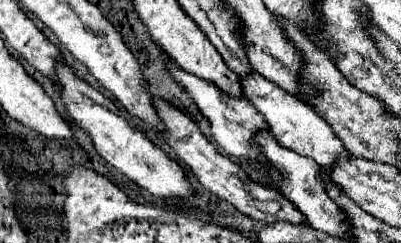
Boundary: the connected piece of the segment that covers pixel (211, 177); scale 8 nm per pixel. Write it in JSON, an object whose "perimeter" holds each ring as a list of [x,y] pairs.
{"perimeter":[[[155,97],[155,107],[161,115],[161,121],[165,123],[163,139],[191,167],[191,171],[195,173],[195,177],[201,181],[201,185],[205,189],[209,189],[217,197],[233,203],[233,207],[237,207],[237,211],[241,211],[243,215],[247,215],[263,225],[271,225],[277,221],[285,221],[285,223],[293,223],[293,225],[307,223],[305,215],[301,211],[297,211],[297,207],[289,199],[285,199],[277,187],[265,187],[265,185],[251,181],[251,177],[237,163],[233,163],[229,157],[223,157],[187,115],[183,115],[179,109],[175,109],[173,105],[169,105],[167,101],[163,101],[159,97]]]}

